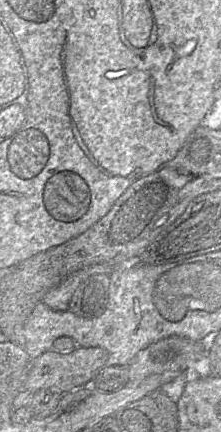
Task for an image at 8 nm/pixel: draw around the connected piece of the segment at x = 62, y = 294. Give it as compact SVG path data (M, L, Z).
M92 264L84 269L78 270L59 285L50 289L44 296L43 302L51 309L57 311L66 311L77 287L93 274L110 275L115 267L108 264Z

